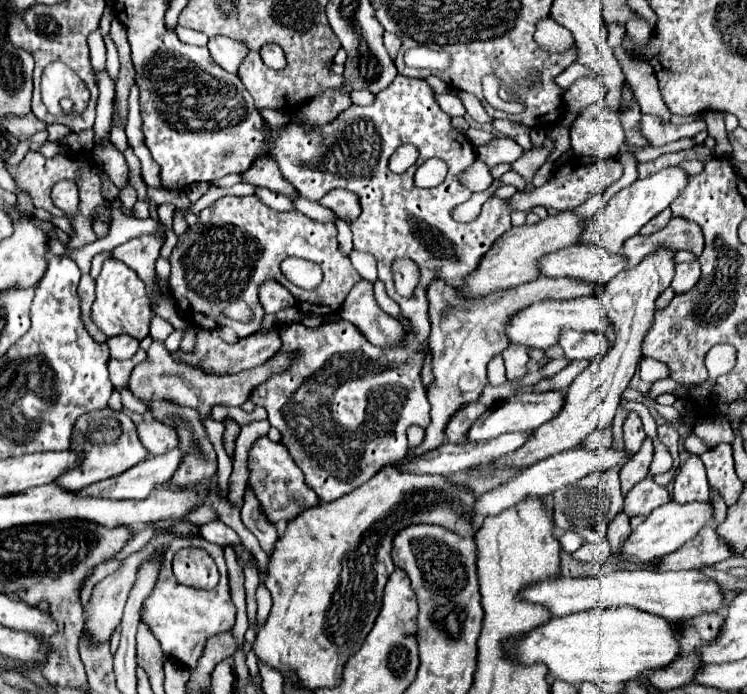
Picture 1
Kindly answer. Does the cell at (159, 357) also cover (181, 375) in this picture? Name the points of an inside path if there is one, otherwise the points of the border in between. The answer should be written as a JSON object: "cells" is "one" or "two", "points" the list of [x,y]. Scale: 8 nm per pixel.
{"cells":"one","points":[[170,367]]}

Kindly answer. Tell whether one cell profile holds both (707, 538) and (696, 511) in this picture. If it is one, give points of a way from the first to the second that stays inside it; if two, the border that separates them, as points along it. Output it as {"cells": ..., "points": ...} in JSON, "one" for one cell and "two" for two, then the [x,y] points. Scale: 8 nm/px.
{"cells":"two","points":[[652,564],[655,560],[668,556],[671,552],[676,552],[682,545],[689,543],[689,540],[693,540],[705,526],[713,524]]}

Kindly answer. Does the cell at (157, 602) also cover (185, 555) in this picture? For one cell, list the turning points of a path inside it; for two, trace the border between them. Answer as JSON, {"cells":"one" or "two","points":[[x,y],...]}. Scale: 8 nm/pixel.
{"cells":"two","points":[[181,548],[172,557],[172,571],[176,580],[184,586],[212,590],[220,580],[215,559],[205,549],[197,548]]}

